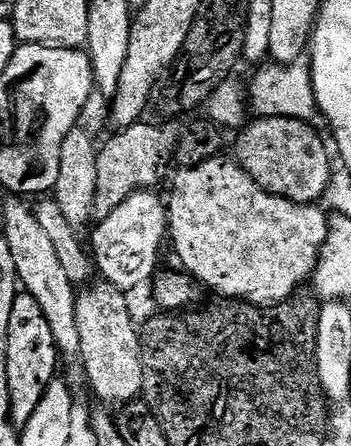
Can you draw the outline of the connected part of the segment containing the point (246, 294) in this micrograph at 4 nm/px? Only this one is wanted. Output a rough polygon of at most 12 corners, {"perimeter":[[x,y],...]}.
{"perimeter":[[221,154],[166,200],[183,271],[221,297],[291,300],[329,213]]}

